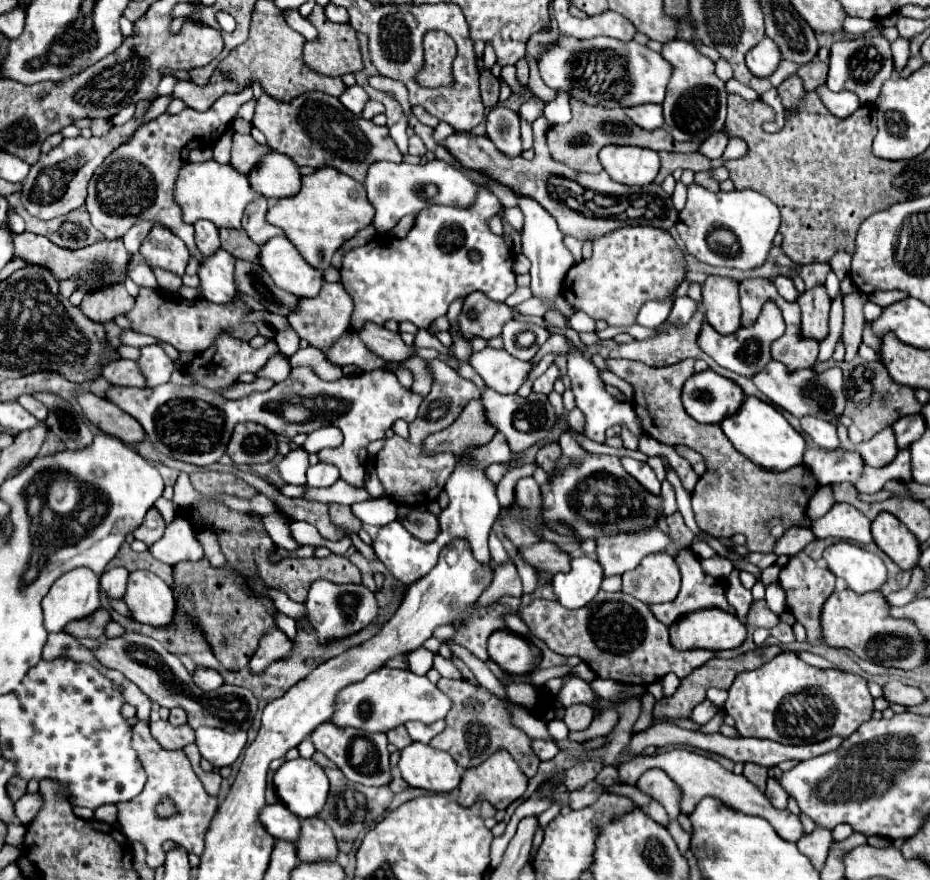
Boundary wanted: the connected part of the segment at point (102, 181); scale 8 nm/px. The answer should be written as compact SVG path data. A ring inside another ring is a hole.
M246 88L238 94L226 94L218 98L214 106L206 112L184 108L176 116L162 114L150 124L142 126L136 132L134 140L110 154L92 176L86 200L92 226L100 230L108 240L114 240L124 236L138 220L154 220L166 224L178 238L184 240L190 256L194 256L198 264L202 264L202 254L196 250L194 244L194 228L182 222L180 206L174 202L172 196L174 180L178 178L178 170L188 162L188 152L192 148L200 148L204 136L214 136L214 140L222 136L222 132L234 120L238 108L250 100L252 88Z

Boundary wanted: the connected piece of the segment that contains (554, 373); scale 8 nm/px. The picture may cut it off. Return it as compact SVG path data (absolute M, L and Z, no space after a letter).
M550 364L550 368L540 376L540 378L536 378L534 380L534 384L532 384L532 392L538 392L538 394L550 394L552 392L552 388L554 388L554 382L560 378L560 370L558 370L558 366L556 364Z

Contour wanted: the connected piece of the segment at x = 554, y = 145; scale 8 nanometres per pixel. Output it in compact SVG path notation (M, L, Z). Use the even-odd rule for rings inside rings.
M572 98L572 120L568 124L550 126L546 132L550 156L572 170L602 170L602 164L598 160L598 152L604 144L626 144L628 138L634 138L634 146L646 146L654 152L672 152L676 150L676 142L672 140L670 132L664 128L658 128L654 132L638 128L622 108L602 108L602 106L590 106L576 98Z

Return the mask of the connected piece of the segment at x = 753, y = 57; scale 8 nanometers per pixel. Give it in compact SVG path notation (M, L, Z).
M762 38L750 52L746 54L746 66L758 78L768 78L780 64L782 56L778 46L770 38Z

